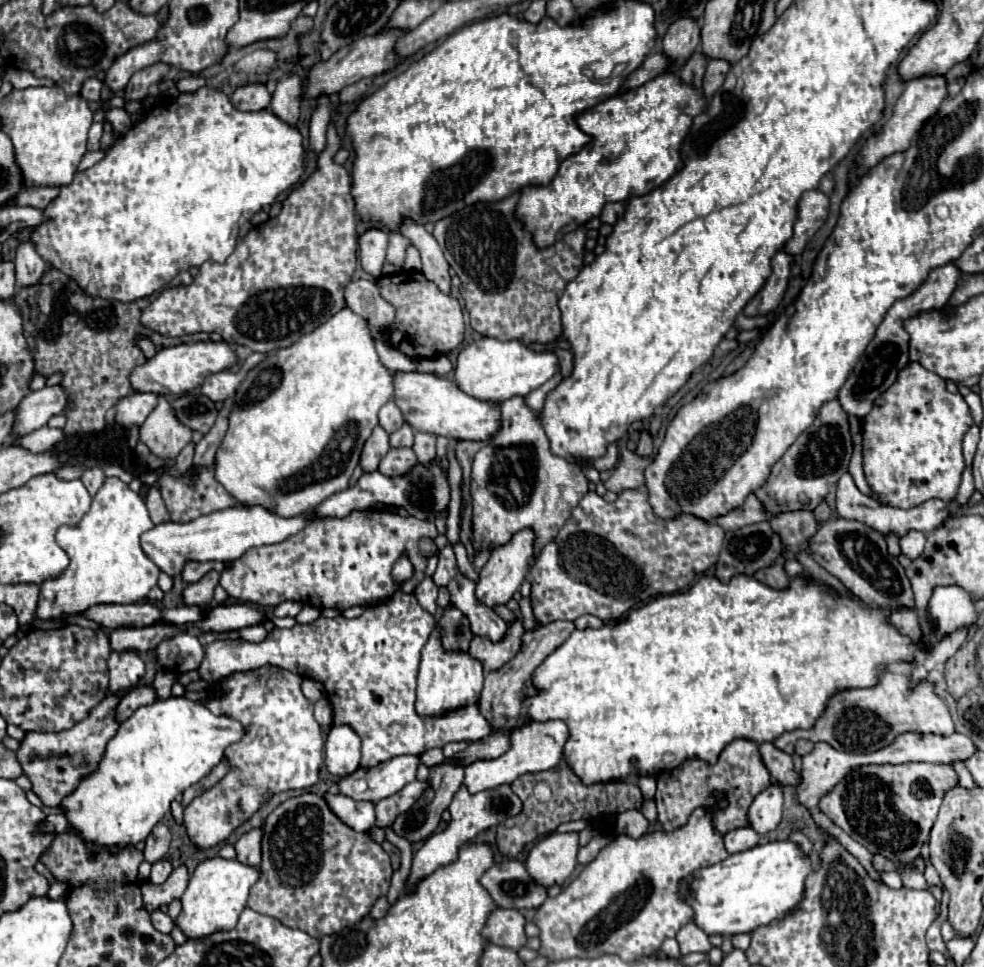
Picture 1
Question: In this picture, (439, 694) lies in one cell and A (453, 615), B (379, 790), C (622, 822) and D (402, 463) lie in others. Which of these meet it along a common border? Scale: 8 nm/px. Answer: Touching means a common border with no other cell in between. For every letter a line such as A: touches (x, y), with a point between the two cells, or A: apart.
A: touches (444, 646)
B: apart
C: apart
D: apart

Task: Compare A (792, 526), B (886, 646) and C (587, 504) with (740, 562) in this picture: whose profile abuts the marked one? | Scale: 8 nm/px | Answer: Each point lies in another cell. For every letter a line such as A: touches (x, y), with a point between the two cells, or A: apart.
A: touches (777, 535)
B: touches (731, 578)
C: touches (720, 549)

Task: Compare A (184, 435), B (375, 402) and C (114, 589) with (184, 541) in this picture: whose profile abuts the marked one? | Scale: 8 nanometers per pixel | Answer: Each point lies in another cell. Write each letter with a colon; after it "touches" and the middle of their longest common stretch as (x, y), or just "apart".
A: apart
B: touches (269, 510)
C: touches (145, 552)

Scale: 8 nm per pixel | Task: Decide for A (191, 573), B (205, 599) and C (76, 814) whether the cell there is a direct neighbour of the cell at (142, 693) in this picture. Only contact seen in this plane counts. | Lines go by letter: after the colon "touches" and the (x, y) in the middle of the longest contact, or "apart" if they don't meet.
A: apart
B: apart
C: touches (137, 709)

